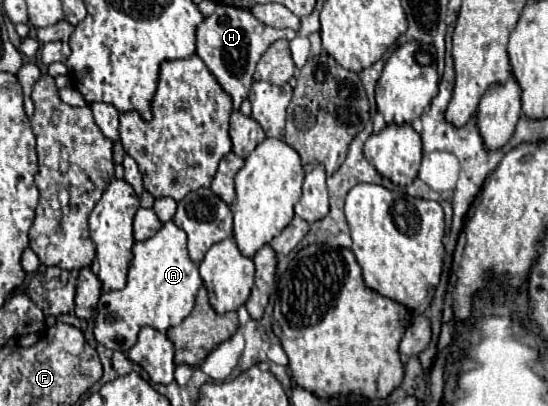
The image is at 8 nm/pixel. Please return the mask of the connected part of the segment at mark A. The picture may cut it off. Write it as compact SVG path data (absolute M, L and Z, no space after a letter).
M168 221L154 237L134 243L134 259L128 271L126 287L100 295L94 327L94 337L100 345L126 353L136 343L140 327L148 325L166 333L170 327L176 327L186 319L194 307L196 293L202 287L198 265L190 261L186 241L186 233Z

